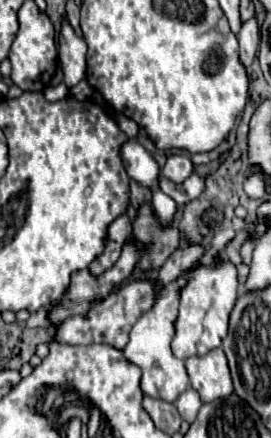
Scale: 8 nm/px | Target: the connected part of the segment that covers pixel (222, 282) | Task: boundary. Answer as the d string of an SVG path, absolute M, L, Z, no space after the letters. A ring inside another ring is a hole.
M218 260L214 264L200 264L192 270L186 272L186 286L180 288L180 310L178 318L174 322L176 326L176 336L174 336L174 346L172 352L176 358L190 358L190 356L202 356L208 354L210 350L218 348L222 344L222 338L228 334L228 318L230 312L236 304L238 298L238 272L236 266L230 260Z

